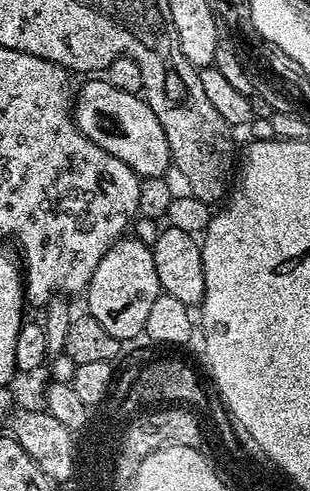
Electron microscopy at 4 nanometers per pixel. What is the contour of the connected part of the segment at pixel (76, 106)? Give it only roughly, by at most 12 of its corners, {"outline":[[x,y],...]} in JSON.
{"outline":[[95,76],[78,87],[77,128],[140,179],[173,166],[140,95]]}

